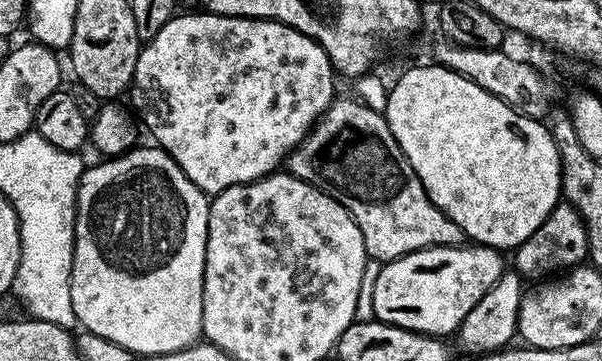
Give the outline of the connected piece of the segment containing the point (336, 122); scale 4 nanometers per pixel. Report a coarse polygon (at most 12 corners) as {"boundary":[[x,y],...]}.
{"boundary":[[339,96],[285,159],[368,259],[461,246],[386,117]]}

